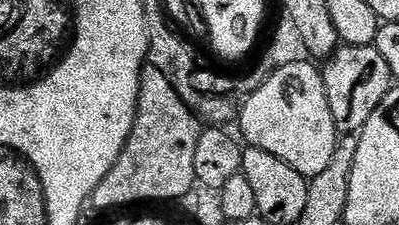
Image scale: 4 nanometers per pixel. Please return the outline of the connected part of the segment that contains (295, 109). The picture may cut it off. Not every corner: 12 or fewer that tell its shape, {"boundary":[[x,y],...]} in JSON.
{"boundary":[[285,62],[243,99],[250,145],[304,178],[337,141],[320,67]]}

